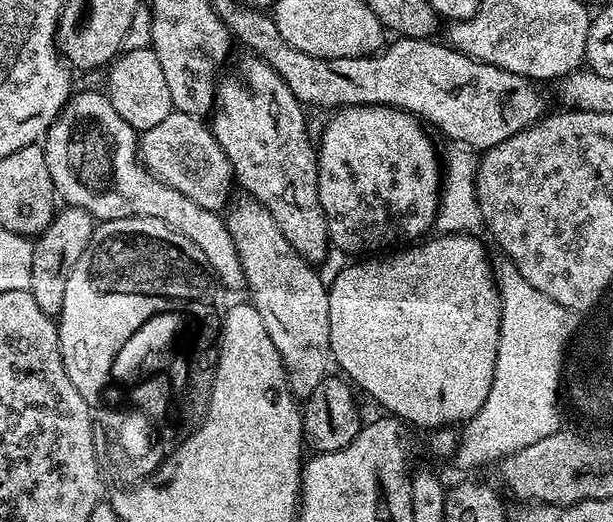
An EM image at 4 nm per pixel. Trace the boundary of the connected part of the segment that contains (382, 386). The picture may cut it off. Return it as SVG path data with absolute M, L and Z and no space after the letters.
M453 232L450 234L435 234L430 238L424 239L422 242L415 242L410 245L411 248L408 252L395 252L392 251L390 254L380 255L378 258L363 258L360 264L351 264L348 268L343 268L339 273L335 276L335 281L329 284L329 294L328 294L328 302L329 302L329 342L331 343L331 353L330 355L333 357L334 363L339 363L338 371L342 373L344 377L360 393L368 392L369 395L372 396L373 399L376 400L377 403L380 404L383 408L388 408L390 415L392 417L398 418L400 421L406 422L408 425L416 424L419 428L431 428L430 430L439 430L444 426L451 426L447 424L455 424L458 425L460 422L466 422L471 419L472 416L477 414L477 410L481 410L481 406L485 406L485 398L489 398L489 390L493 386L493 378L495 377L495 367L497 366L497 350L499 349L499 331L501 330L501 298L499 297L499 286L497 283L497 272L493 267L491 268L491 264L487 261L487 252L483 249L483 244L479 241L480 237L475 234L468 234L466 232Z

